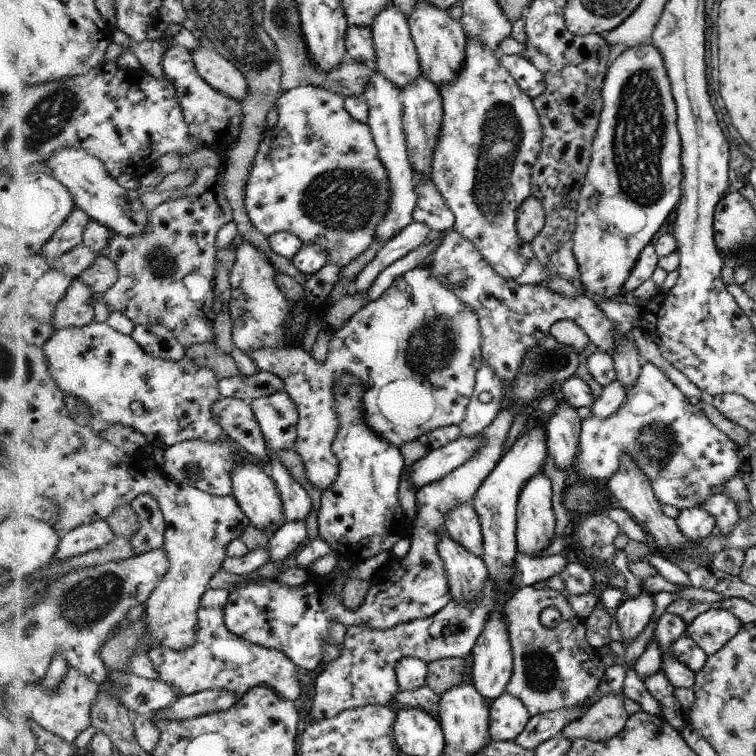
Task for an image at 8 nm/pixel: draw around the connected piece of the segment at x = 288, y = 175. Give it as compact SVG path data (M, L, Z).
M305 85L286 91L277 101L278 120L273 128L266 128L262 136L262 145L257 160L254 162L250 183L246 186L245 200L251 223L267 238L279 231L287 231L301 238L304 244L318 246L329 257L329 263L337 263L342 267L366 251L376 237L377 228L385 220L389 212L389 203L393 199L393 189L390 185L389 170L385 168L374 141L372 130L367 124L350 116L345 109L343 96L329 92L328 89Z

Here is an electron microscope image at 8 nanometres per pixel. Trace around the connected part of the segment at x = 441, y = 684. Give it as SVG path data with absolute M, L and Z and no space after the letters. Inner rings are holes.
M459 657L439 659L428 664L427 688L438 697L460 685L465 672L465 660Z

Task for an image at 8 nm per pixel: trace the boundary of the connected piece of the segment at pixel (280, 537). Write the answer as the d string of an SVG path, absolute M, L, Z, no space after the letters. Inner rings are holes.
M285 521L276 532L270 534L268 548L271 560L282 562L295 554L307 538L309 536L304 521Z

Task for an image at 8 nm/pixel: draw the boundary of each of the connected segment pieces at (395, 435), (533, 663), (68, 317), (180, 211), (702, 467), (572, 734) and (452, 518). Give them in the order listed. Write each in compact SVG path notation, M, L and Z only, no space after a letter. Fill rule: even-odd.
M418 266L417 268L407 271L405 274L394 278L391 288L388 288L378 299L369 301L365 307L361 309L352 319L340 329L336 330L332 334L331 342L329 345L328 357L324 363L318 363L311 354L305 352L299 345L280 347L261 347L257 351L251 354L251 358L259 365L262 371L269 371L274 375L277 375L286 384L285 390L289 396L293 398L293 402L297 405L298 413L300 414L300 422L297 424L297 443L294 446L294 451L299 457L302 458L304 469L307 473L307 478L313 483L315 487L326 490L337 480L339 474L339 461L337 460L333 450L333 441L336 438L338 429L337 412L334 410L334 404L336 404L336 388L338 382L341 382L342 375L353 375L360 379L363 384L366 384L364 395L364 408L365 408L365 420L370 429L373 429L374 433L382 436L383 440L389 441L391 444L397 445L398 448L402 448L404 444L410 443L415 439L422 437L424 434L437 430L441 427L449 425L460 425L465 420L466 406L473 398L473 393L476 391L476 375L480 364L483 364L482 356L480 356L480 330L481 330L480 318L474 309L469 305L464 304L446 284L442 284L441 280L437 278L435 272L431 271L430 267Z
M531 585L516 589L513 595L509 596L505 602L504 616L513 652L513 675L505 693L510 693L522 701L531 716L590 705L605 679L606 668L600 652L586 641L584 620L575 614L568 600L556 590L536 590ZM550 607L558 609L562 615L562 623L554 629L542 626L539 621L542 611Z
M81 278L75 280L68 295L59 303L54 322L59 329L86 327L96 322L93 289Z
M206 166L205 168L203 168L203 171L198 176L198 178L190 186L188 186L188 188L186 188L188 191L188 194L186 196L184 196L183 198L176 198L176 200L167 201L161 204L155 210L153 210L152 216L150 216L150 220L152 220L152 223L149 224L149 231L132 237L114 234L114 238L105 252L105 254L107 254L109 258L112 258L119 267L118 283L109 292L106 292L104 294L104 300L106 304L110 302L110 306L113 308L113 311L119 311L123 314L126 314L126 316L128 316L131 320L134 320L134 323L137 326L148 325L149 323L159 323L165 325L177 335L177 338L180 340L180 342L182 342L183 346L187 347L187 350L190 349L192 346L198 344L214 343L218 337L217 319L219 314L216 314L216 308L214 308L214 304L216 304L217 298L215 286L216 278L218 276L217 239L219 238L220 232L228 224L231 224L234 221L234 208L232 208L232 204L230 204L230 200L228 200L226 188L224 188L224 184L226 184L226 178L227 170L223 167L211 168Z
M644 363L637 384L628 389L626 395L626 401L612 416L601 418L593 414L581 422L579 456L575 468L567 474L568 480L610 481L619 472L623 456L627 455L648 480L660 505L675 506L682 511L700 507L707 499L724 493L725 485L741 476L740 448L698 407L690 404L690 396L686 396L658 364Z
M622 693L603 695L592 703L578 719L570 722L561 732L570 741L578 738L604 741L625 730L629 714Z
M461 503L446 516L449 536L476 557L484 554L484 534L481 532L480 518L470 503Z

